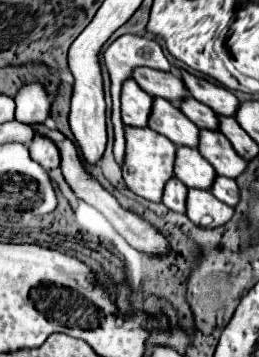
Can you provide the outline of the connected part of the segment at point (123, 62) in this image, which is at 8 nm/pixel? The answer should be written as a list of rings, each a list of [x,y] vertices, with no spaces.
[[[124,34],[116,38],[102,52],[104,66],[110,74],[110,94],[114,108],[120,108],[120,86],[122,80],[130,78],[130,68],[148,66],[156,70],[170,70],[170,62],[166,60],[162,48],[148,38]]]

